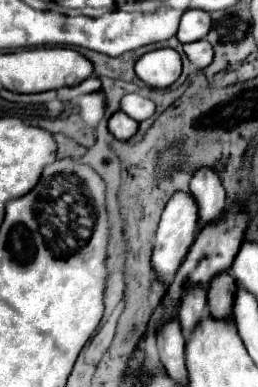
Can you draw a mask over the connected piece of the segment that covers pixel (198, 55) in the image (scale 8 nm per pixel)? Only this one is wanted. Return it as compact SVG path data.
M206 39L194 41L194 43L186 43L184 45L184 53L188 55L188 59L198 69L206 69L212 63L212 59L214 59L214 49L212 49L212 45Z

